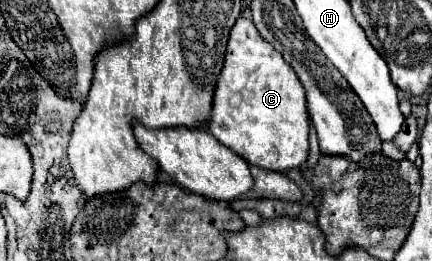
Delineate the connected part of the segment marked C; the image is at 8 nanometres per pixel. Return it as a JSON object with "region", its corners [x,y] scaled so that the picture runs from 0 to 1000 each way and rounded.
{"region":[[[551,69],[528,146],[519,253],[500,307],[486,452],[472,498],[556,590],[579,636],[634,659],[694,644],[713,613],[713,421],[704,337],[681,268],[602,146],[588,84]]]}

